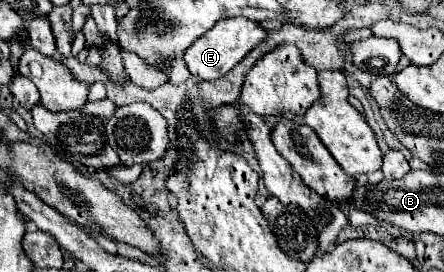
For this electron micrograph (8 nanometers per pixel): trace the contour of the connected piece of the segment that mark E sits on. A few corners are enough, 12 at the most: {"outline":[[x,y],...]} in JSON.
{"outline":[[226,18],[200,36],[184,62],[218,80],[262,38],[248,18]]}

